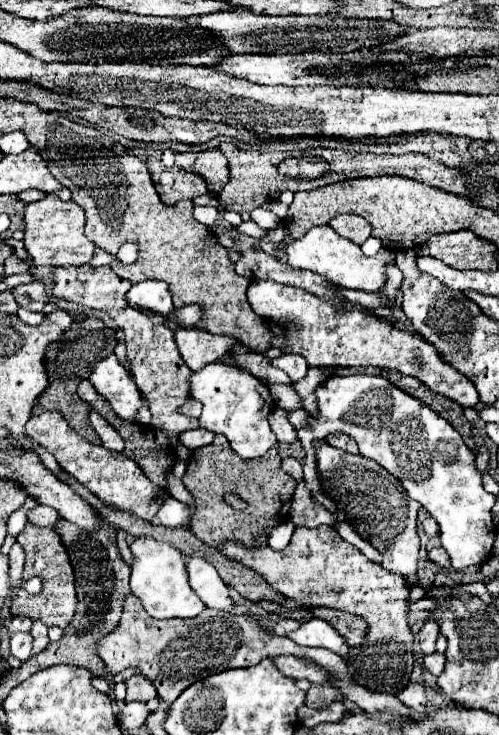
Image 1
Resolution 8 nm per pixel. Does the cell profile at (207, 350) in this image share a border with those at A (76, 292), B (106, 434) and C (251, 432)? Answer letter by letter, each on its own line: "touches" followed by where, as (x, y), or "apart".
A: touches (179, 351)
B: apart
C: touches (203, 367)

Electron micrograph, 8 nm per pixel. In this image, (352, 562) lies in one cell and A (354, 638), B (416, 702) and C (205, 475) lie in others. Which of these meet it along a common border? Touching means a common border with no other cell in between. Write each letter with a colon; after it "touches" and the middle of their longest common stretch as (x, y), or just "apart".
A: touches (347, 612)
B: touches (403, 689)
C: touches (241, 543)

